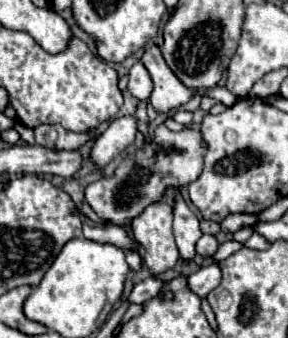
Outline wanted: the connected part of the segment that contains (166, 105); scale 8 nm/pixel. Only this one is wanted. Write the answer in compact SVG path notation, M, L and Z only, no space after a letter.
M149 43L145 47L141 63L145 65L145 69L149 71L149 75L153 79L153 93L151 93L149 101L155 107L155 111L171 113L173 109L187 103L191 99L191 95L195 93L193 89L185 87L173 75L173 71L167 67L167 63L161 55L161 49L155 43Z

